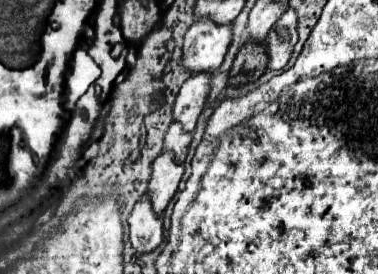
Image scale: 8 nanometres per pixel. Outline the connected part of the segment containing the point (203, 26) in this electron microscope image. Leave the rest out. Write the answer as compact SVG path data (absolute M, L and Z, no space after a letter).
M198 19L186 31L180 65L192 75L214 73L222 65L230 41L230 25L214 25L208 19Z

